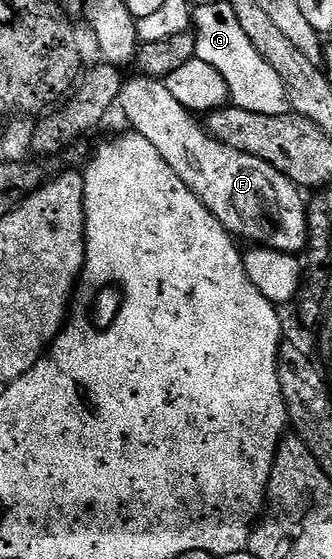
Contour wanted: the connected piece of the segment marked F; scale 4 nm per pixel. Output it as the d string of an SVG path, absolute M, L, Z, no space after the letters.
M135 76L135 79L128 81L126 85L123 87L123 93L120 94L119 100L118 100L118 105L120 107L123 106L123 114L125 117L127 117L127 122L129 125L132 126L134 133L138 135L140 138L144 138L145 140L149 140L149 144L153 148L157 148L157 152L161 152L161 160L165 160L165 164L169 164L169 168L173 168L173 172L177 172L177 176L181 176L181 180L185 183L185 185L188 186L189 189L195 193L197 196L197 200L201 200L201 204L205 204L205 208L209 208L209 212L213 212L213 216L215 217L216 220L221 223L226 230L228 230L229 233L231 233L232 236L234 236L236 239L242 240L244 238L245 241L251 242L247 244L254 244L256 247L259 248L266 248L268 250L280 250L282 254L294 254L296 256L302 255L304 251L308 249L308 230L307 230L307 207L308 203L305 201L305 198L302 198L301 195L301 190L300 187L296 186L294 182L289 181L285 175L283 175L281 172L277 172L277 168L273 168L273 164L265 164L265 160L257 160L257 156L249 156L245 152L237 152L237 148L229 148L225 144L221 144L216 138L213 137L212 134L207 133L206 129L200 124L200 121L192 114L192 111L186 110L184 106L181 104L177 104L177 99L173 96L173 92L169 92L169 88L162 82L153 78L145 78L142 76Z

